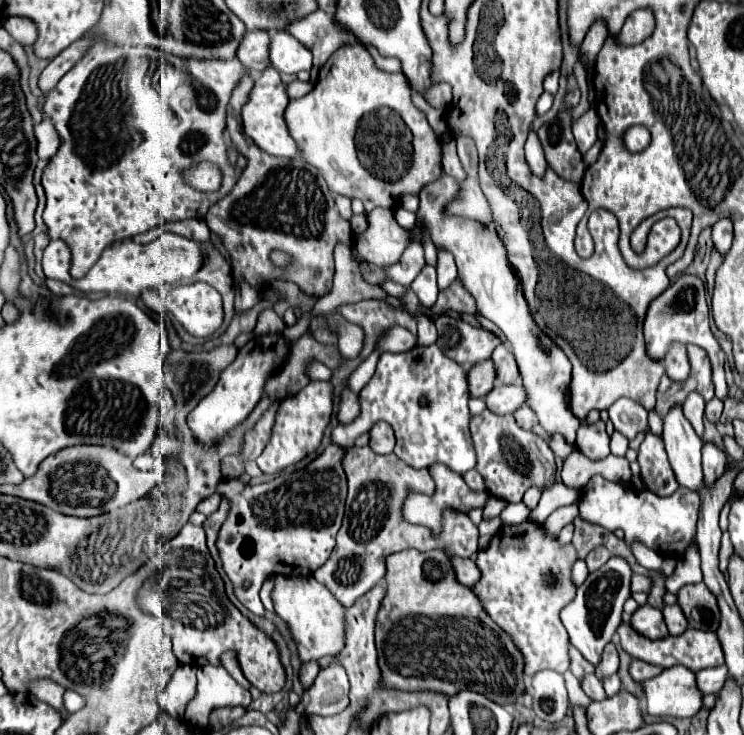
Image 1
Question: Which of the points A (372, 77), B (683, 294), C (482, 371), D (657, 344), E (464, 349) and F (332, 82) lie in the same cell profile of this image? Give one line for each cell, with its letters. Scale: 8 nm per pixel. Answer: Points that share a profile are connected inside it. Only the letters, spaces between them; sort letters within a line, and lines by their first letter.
A F
B D
C
E

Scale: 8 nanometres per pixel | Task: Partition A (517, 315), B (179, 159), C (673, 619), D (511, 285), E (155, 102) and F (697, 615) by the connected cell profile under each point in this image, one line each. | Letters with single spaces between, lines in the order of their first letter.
A D
B E
C
F

